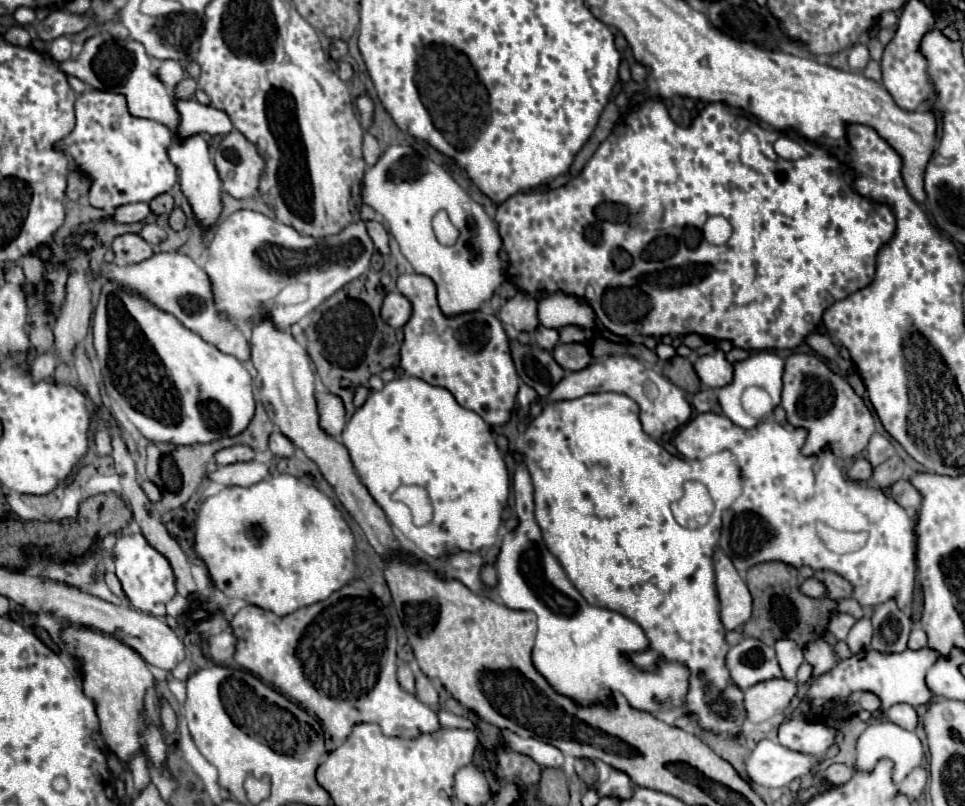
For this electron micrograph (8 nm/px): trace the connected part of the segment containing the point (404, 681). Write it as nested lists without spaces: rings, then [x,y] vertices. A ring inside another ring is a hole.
[[[404,662],[398,664],[398,682],[400,682],[400,686],[402,686],[406,692],[414,694],[414,676],[412,676],[410,666],[404,664]]]

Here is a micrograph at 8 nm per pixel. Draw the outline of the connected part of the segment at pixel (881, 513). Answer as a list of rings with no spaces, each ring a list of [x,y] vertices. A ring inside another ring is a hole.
[[[708,412],[698,414],[686,426],[682,426],[674,438],[674,446],[684,458],[690,460],[700,460],[724,450],[730,450],[736,456],[744,478],[744,488],[738,500],[734,500],[734,504],[722,514],[722,532],[718,546],[722,552],[726,552],[726,556],[730,556],[740,574],[746,574],[748,568],[760,562],[772,560],[790,564],[794,568],[810,566],[812,570],[830,570],[852,584],[852,598],[858,600],[862,608],[874,610],[878,604],[884,604],[886,600],[898,600],[898,608],[908,608],[916,580],[916,522],[900,504],[896,504],[880,488],[862,486],[862,482],[850,482],[830,450],[822,450],[818,456],[804,456],[800,452],[804,440],[806,430],[802,428],[792,430],[790,426],[782,426],[778,422],[760,422],[756,428],[744,430],[736,426],[732,420],[728,420],[724,414],[718,416]],[[818,522],[844,530],[868,530],[868,542],[856,552],[834,554],[818,538]]]

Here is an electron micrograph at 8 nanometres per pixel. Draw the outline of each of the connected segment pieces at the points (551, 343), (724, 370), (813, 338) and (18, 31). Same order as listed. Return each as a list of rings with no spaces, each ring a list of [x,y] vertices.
[[[538,326],[534,336],[536,336],[536,344],[538,344],[540,348],[552,350],[552,348],[558,344],[558,332],[556,332],[556,330],[550,330],[550,328],[544,328],[544,326]]]
[[[722,350],[700,356],[694,362],[694,370],[700,376],[702,384],[706,384],[710,388],[722,388],[732,382],[732,364],[726,360]]]
[[[812,332],[810,336],[806,336],[806,340],[804,340],[816,354],[820,354],[820,356],[824,356],[824,358],[828,358],[828,360],[834,360],[834,362],[838,362],[838,350],[836,350],[836,346],[832,344],[832,340],[826,336],[826,334],[820,334],[820,332]]]
[[[12,26],[6,30],[4,40],[10,44],[18,44],[20,48],[28,48],[30,46],[30,34],[22,28],[22,26]]]

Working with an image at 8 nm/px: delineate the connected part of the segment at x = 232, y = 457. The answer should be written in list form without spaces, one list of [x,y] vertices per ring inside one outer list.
[[[230,446],[220,450],[216,456],[218,464],[236,464],[236,462],[250,462],[254,460],[254,450],[248,446]]]

